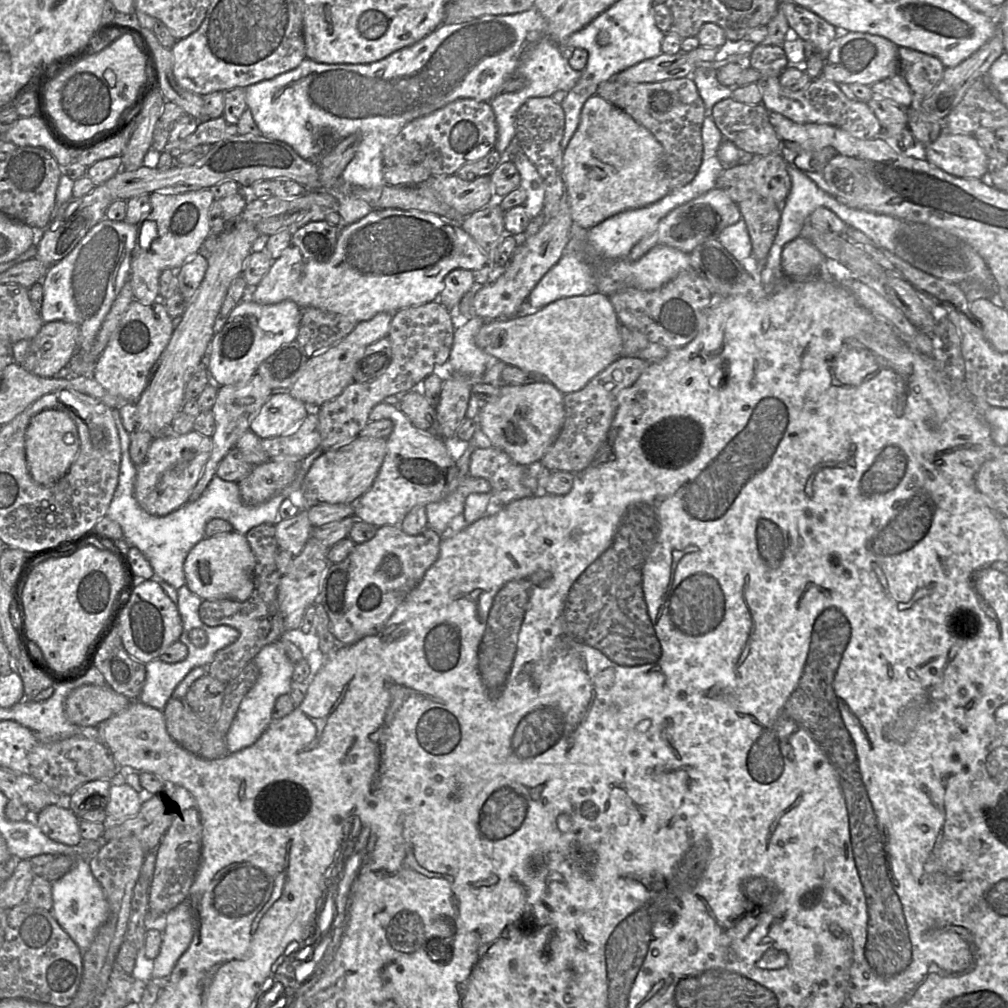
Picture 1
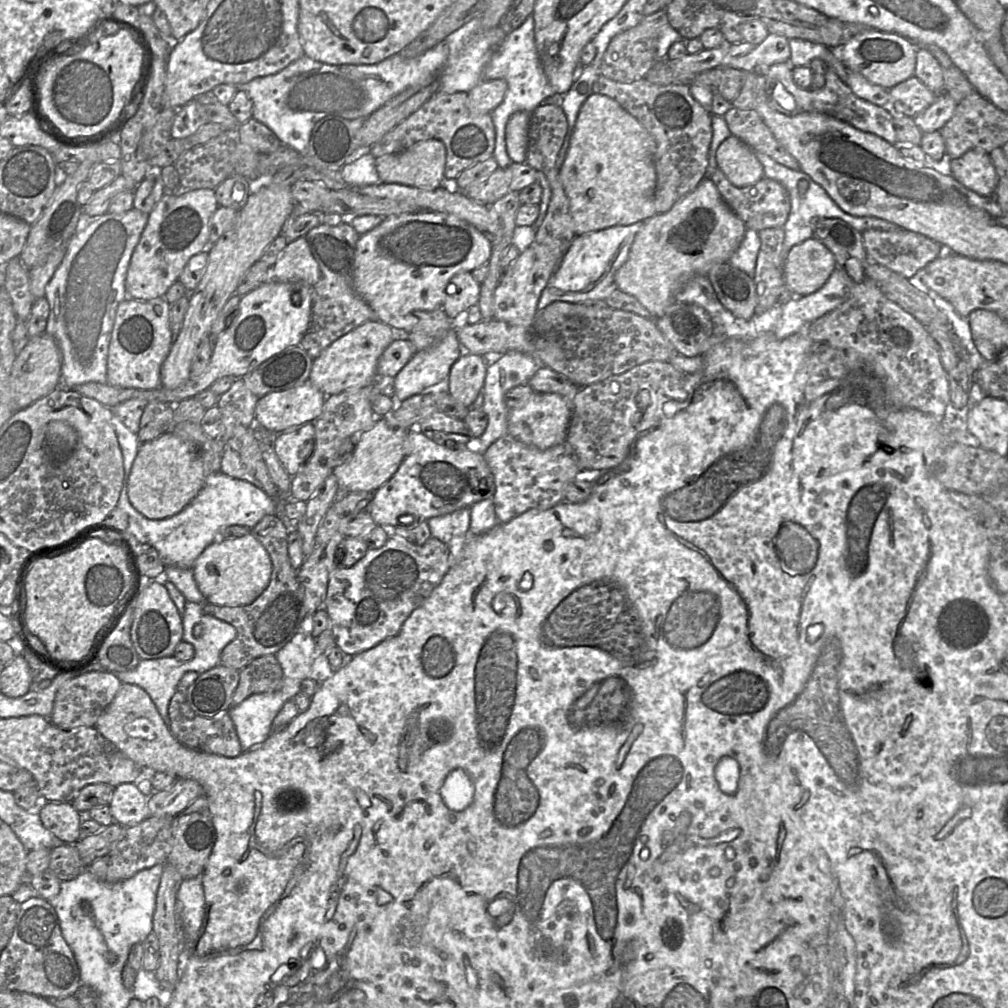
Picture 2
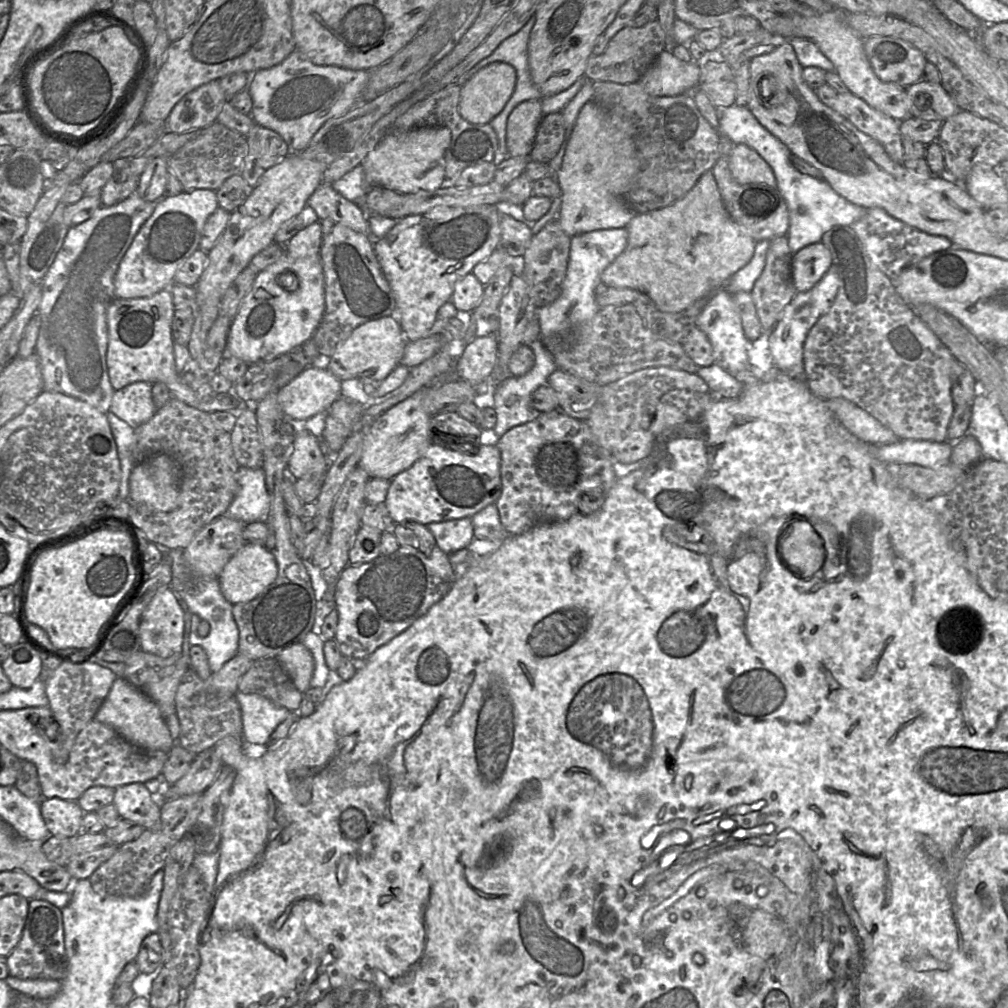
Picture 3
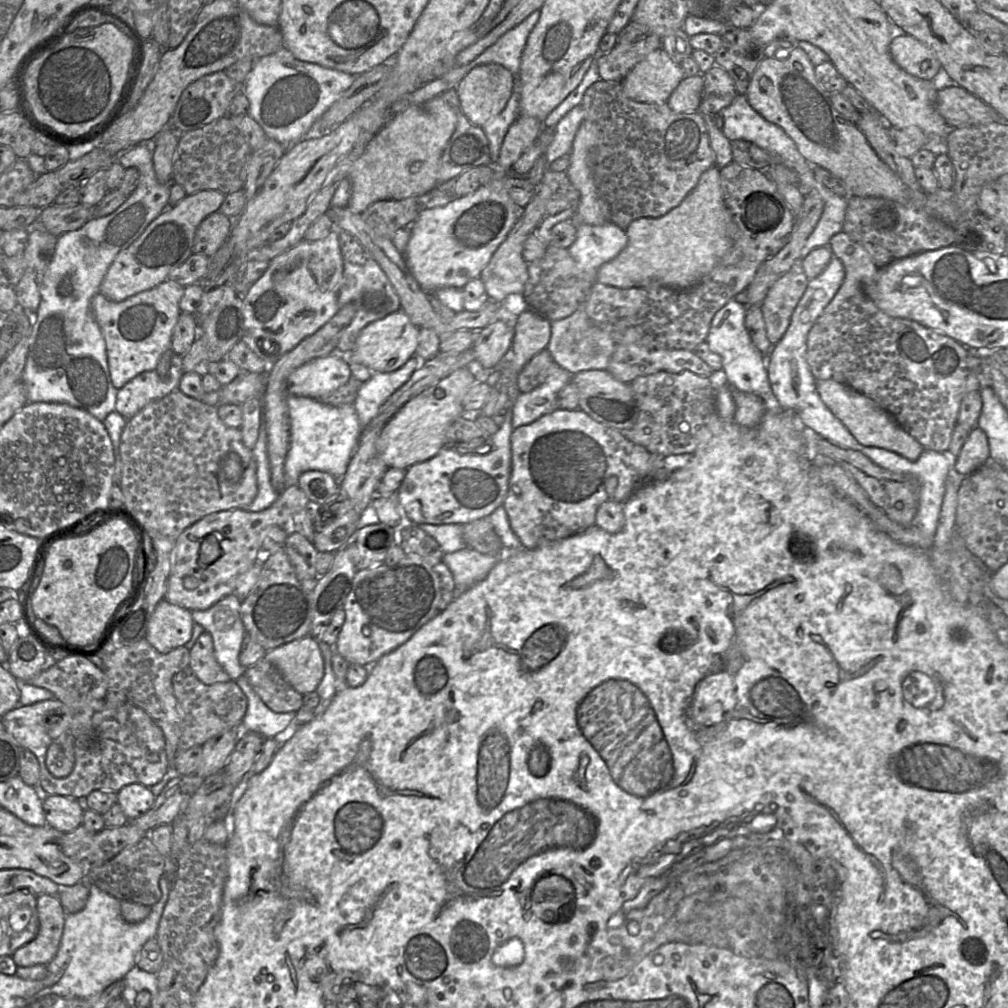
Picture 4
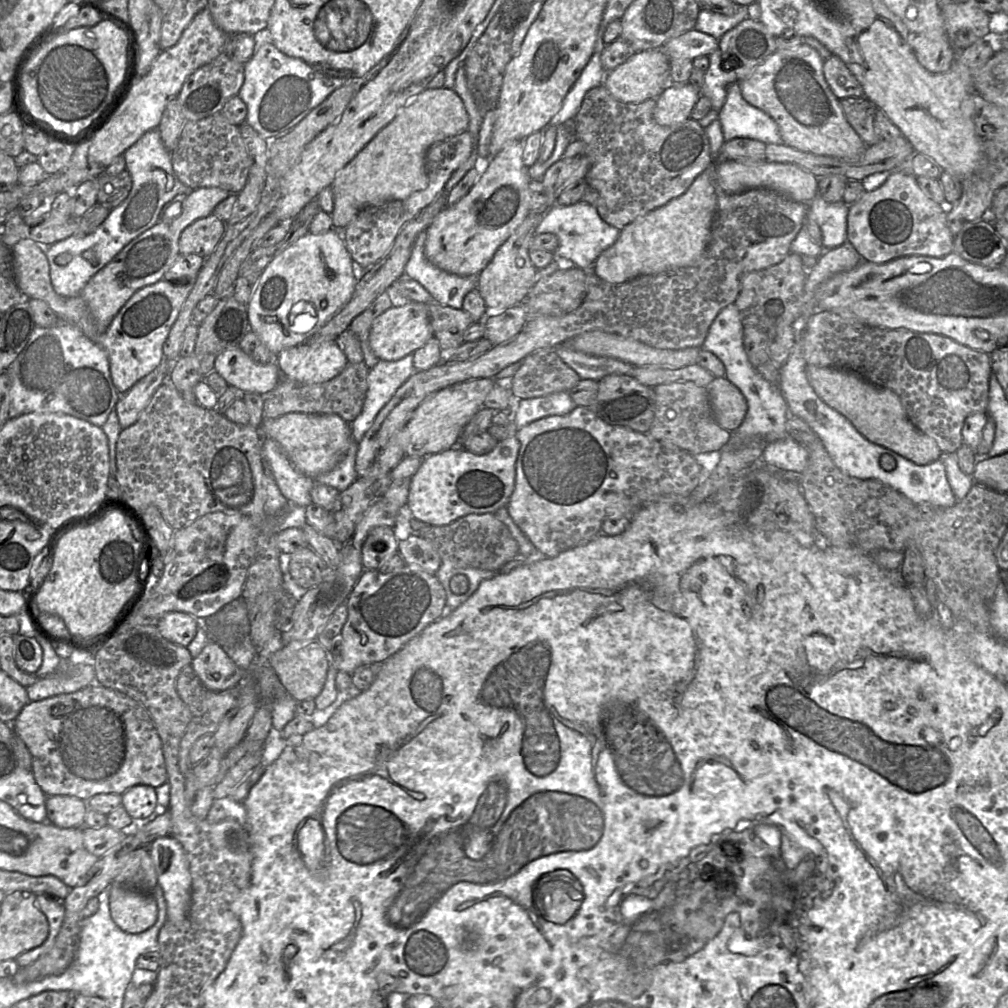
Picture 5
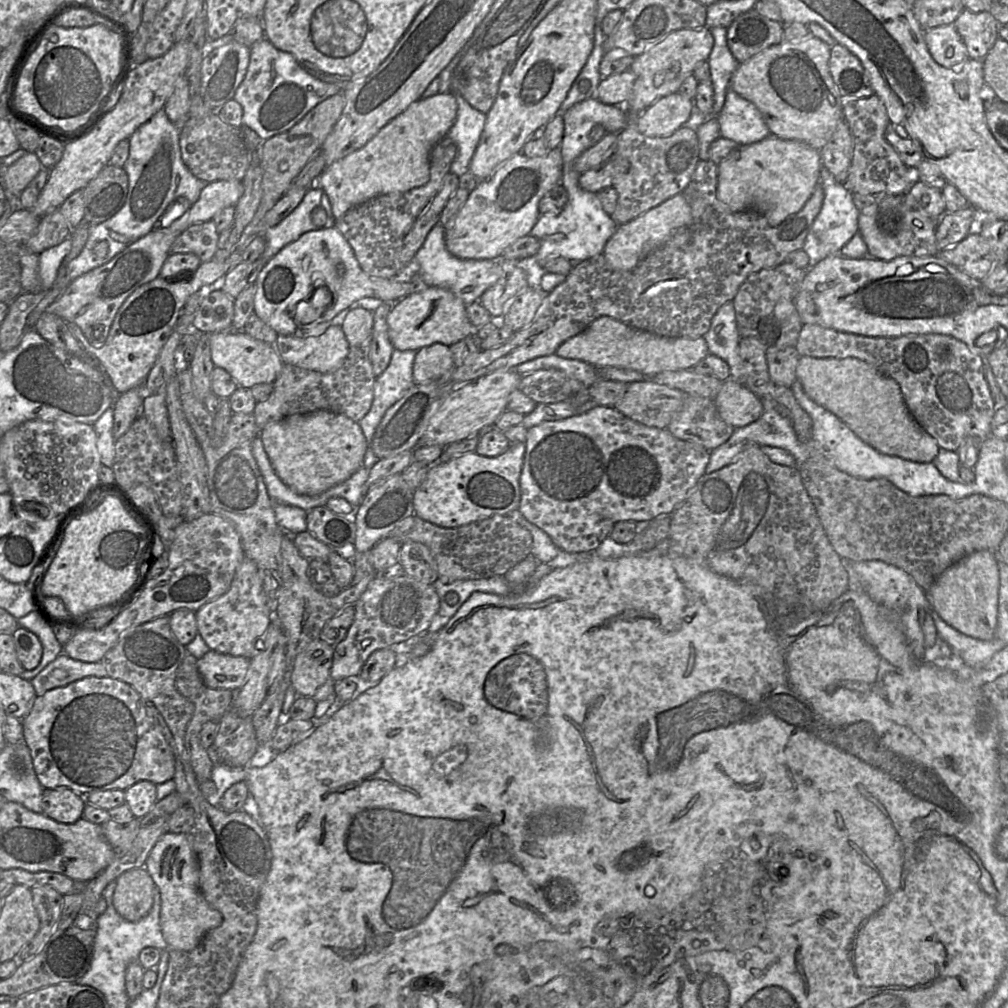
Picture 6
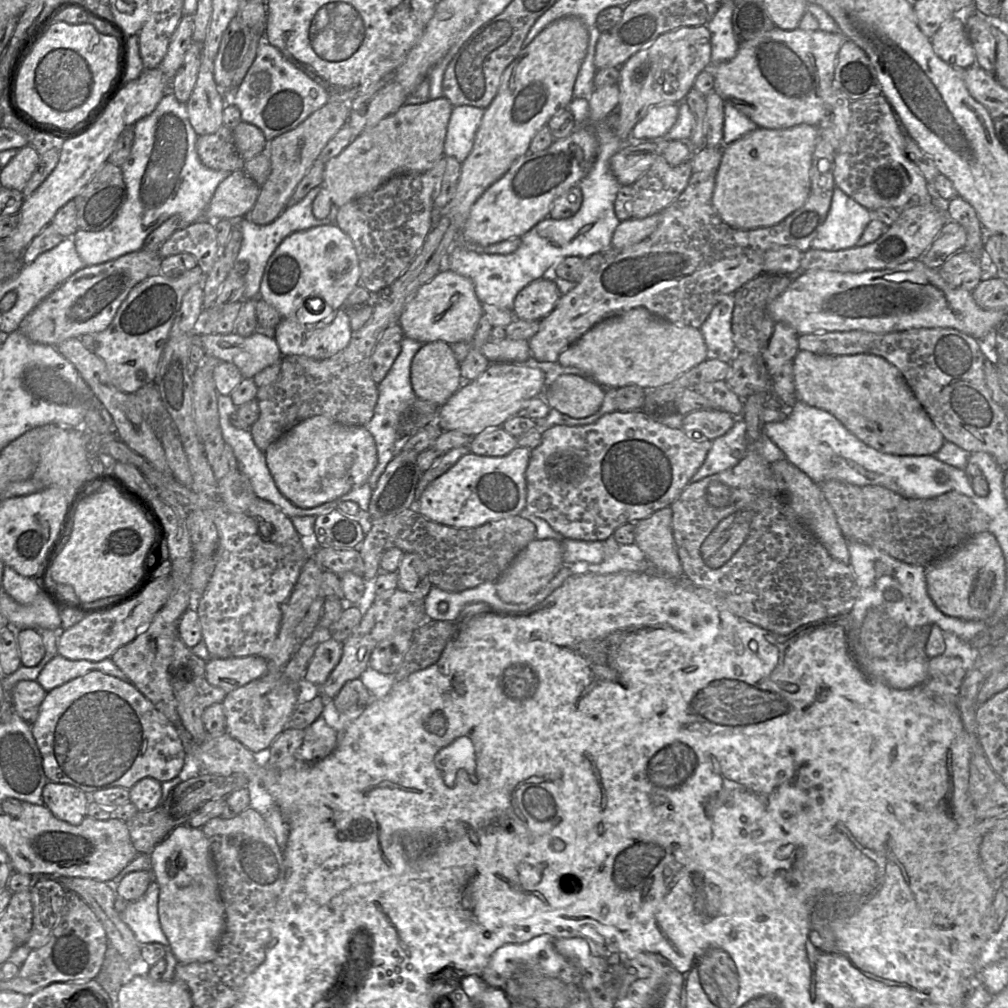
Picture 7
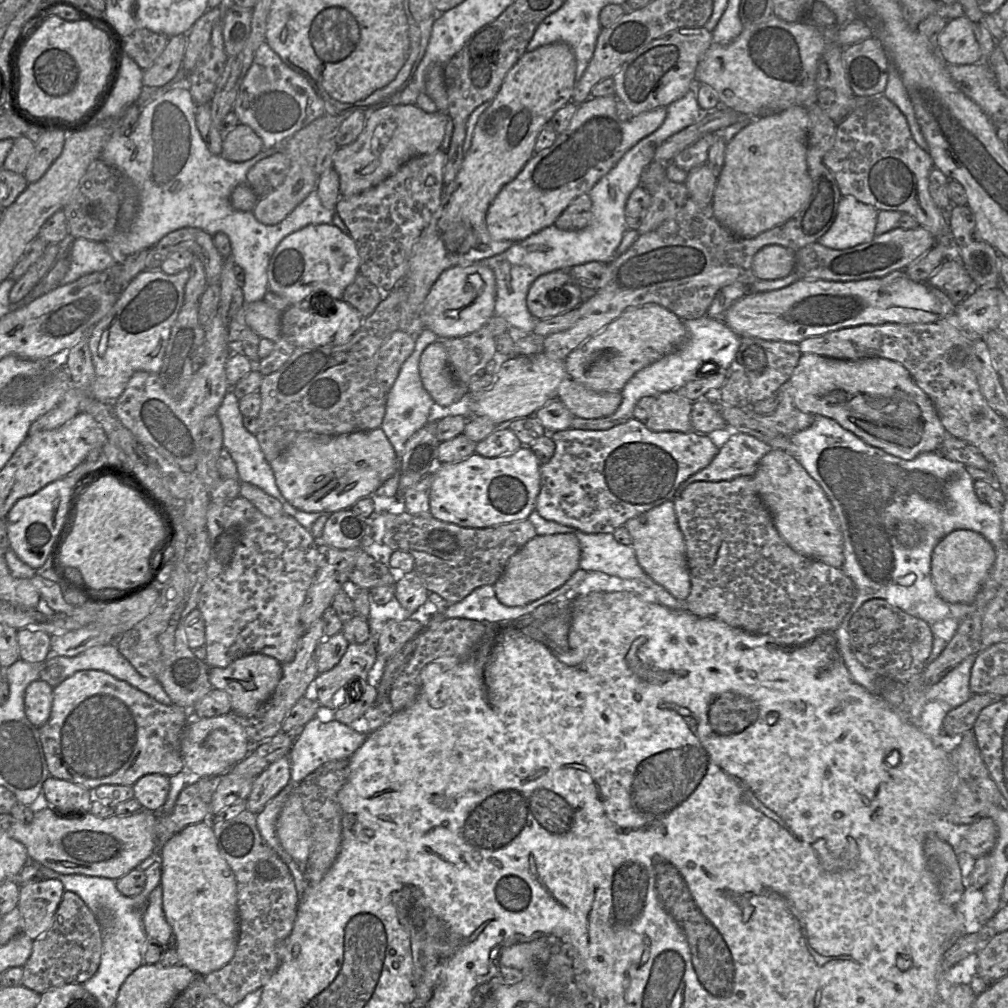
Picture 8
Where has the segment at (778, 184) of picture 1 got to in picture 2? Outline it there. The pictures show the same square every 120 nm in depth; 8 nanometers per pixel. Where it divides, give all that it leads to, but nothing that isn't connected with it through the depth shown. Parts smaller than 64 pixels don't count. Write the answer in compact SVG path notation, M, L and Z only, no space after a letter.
M717 168L710 177L726 204L745 223L747 228L757 232L767 228L781 228L790 212L790 198L786 188L776 180L763 177L753 185L736 187Z

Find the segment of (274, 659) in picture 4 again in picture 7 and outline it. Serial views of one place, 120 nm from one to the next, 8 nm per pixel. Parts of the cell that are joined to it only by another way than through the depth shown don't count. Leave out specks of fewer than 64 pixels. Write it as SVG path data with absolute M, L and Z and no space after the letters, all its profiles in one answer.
M332 638L319 643L303 679L315 686L322 686L341 659L342 644Z

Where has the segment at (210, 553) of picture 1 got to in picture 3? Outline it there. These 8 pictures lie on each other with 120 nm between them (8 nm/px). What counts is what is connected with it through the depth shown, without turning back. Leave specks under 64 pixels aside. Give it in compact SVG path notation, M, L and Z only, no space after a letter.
M246 542L226 563L218 582L225 599L234 605L254 599L276 576L272 553L264 545Z

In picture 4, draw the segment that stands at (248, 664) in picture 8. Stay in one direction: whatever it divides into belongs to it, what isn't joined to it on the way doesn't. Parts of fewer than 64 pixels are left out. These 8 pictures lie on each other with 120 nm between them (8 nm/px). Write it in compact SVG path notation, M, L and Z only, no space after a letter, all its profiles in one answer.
M207 631L198 637L189 651L189 667L202 683L212 685L231 680L215 658L213 639Z

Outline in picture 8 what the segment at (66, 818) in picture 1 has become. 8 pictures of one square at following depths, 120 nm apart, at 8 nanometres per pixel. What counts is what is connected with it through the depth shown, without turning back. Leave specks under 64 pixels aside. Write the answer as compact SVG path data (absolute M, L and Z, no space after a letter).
M50 776L42 787L49 807L61 815L80 817L90 812L93 792L70 781Z

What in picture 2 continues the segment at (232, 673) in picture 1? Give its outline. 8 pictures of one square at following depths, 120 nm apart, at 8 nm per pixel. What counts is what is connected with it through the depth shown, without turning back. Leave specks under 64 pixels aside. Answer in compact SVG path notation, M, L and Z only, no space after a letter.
M276 514L265 515L251 529L250 534L265 547L272 562L270 582L255 601L244 606L218 606L209 602L202 606L205 614L231 624L237 632L236 638L222 650L220 665L240 671L258 657L275 655L300 632L308 611L298 570L292 567L288 555L289 531L289 525Z

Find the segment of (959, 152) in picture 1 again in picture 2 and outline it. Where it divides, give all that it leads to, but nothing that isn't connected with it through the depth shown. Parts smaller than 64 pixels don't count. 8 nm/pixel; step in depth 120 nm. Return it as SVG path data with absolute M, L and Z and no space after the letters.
M972 149L964 153L961 157L950 160L951 176L959 181L966 188L976 192L981 196L990 196L999 183L990 155L982 149Z

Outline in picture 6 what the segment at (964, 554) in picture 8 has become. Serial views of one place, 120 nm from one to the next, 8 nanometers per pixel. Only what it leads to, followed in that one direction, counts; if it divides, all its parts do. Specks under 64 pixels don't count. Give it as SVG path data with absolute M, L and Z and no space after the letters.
M979 550L949 566L931 585L926 596L932 608L953 628L980 640L994 637L999 597L999 563L996 552Z

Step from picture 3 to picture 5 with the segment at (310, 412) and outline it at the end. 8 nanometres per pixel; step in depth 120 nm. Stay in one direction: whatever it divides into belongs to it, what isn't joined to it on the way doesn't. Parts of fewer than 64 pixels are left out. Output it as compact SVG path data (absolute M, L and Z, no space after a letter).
M337 341L304 342L277 354L281 373L304 383L323 383L342 372L348 360Z

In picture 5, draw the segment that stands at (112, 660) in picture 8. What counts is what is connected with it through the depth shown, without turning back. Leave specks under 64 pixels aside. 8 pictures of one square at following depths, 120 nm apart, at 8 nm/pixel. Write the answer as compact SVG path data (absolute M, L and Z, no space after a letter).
M73 651L69 657L71 663L58 665L55 672L26 687L29 701L72 693L94 683L96 674L90 662L91 658L93 655L81 655Z

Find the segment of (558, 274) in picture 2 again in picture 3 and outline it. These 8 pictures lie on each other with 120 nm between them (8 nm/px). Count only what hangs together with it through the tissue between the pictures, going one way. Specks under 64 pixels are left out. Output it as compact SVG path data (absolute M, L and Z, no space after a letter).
M627 228L594 230L571 238L567 272L560 297L550 305L537 308L540 341L553 354L569 350L587 329L599 307L596 288L602 272L622 254L628 243Z

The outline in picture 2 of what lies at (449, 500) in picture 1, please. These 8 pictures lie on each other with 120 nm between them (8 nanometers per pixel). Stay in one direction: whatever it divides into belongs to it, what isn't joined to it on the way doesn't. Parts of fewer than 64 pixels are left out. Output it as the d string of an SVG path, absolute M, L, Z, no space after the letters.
M463 508L452 513L427 520L431 536L447 544L453 537L464 535L470 526L470 509Z

